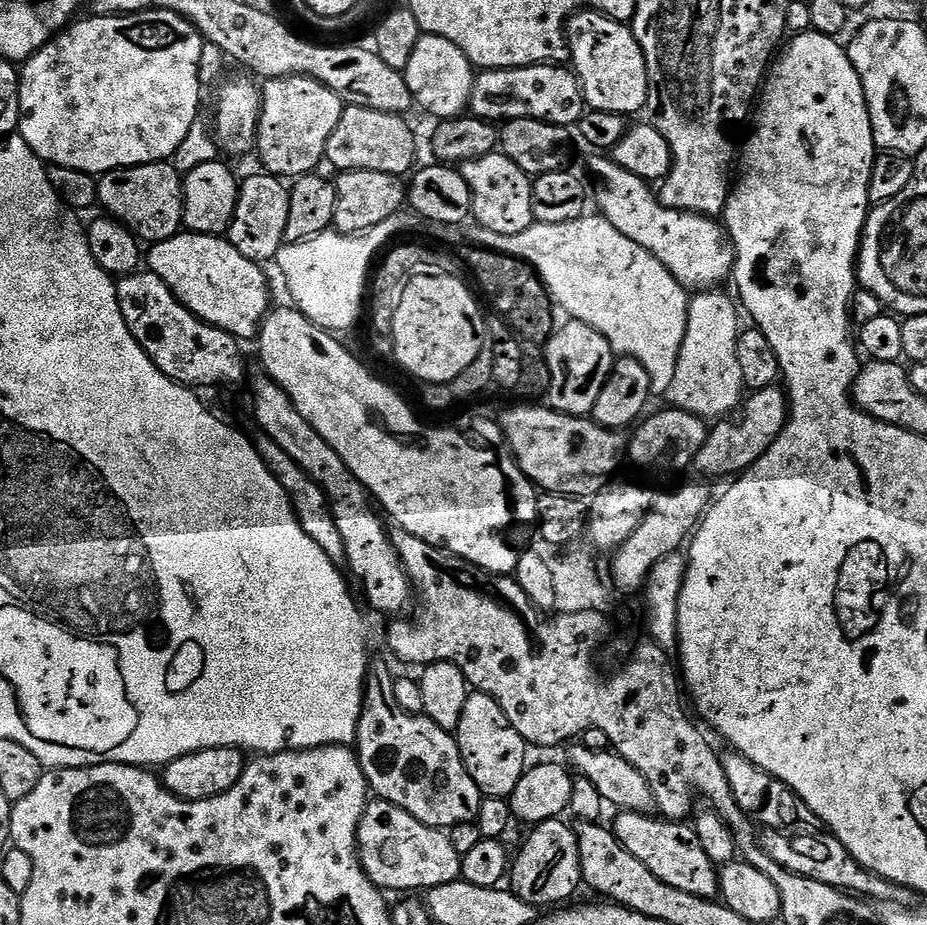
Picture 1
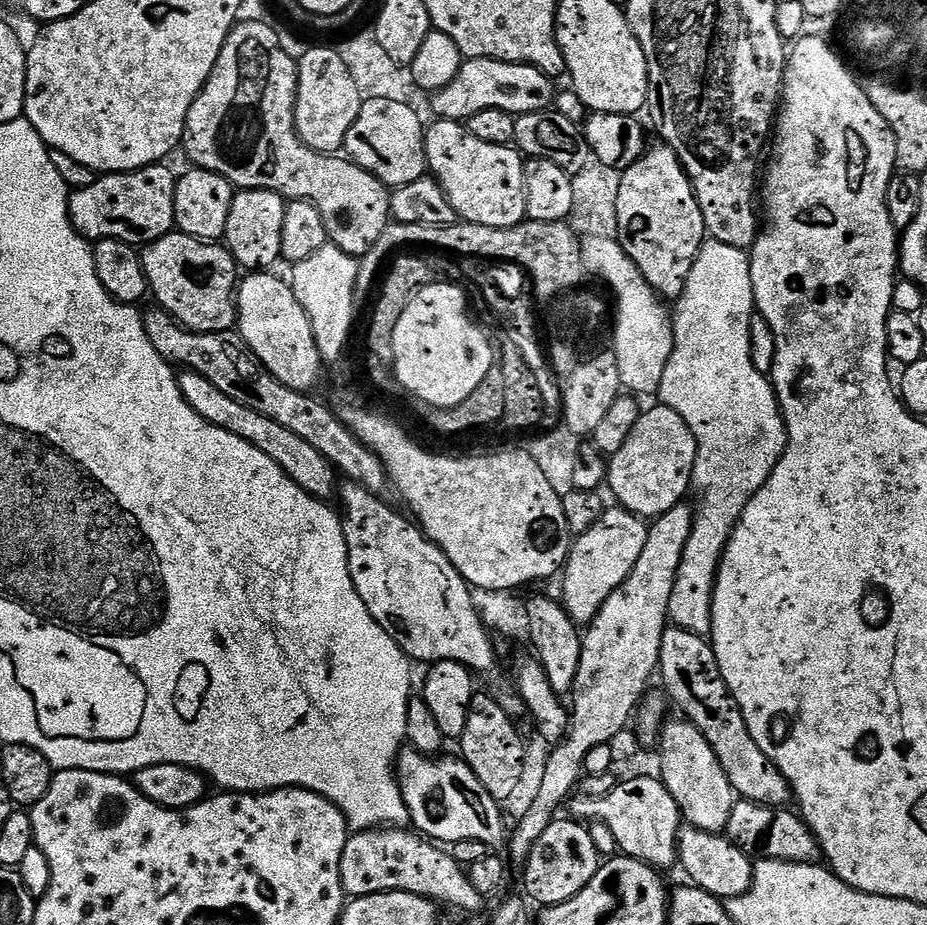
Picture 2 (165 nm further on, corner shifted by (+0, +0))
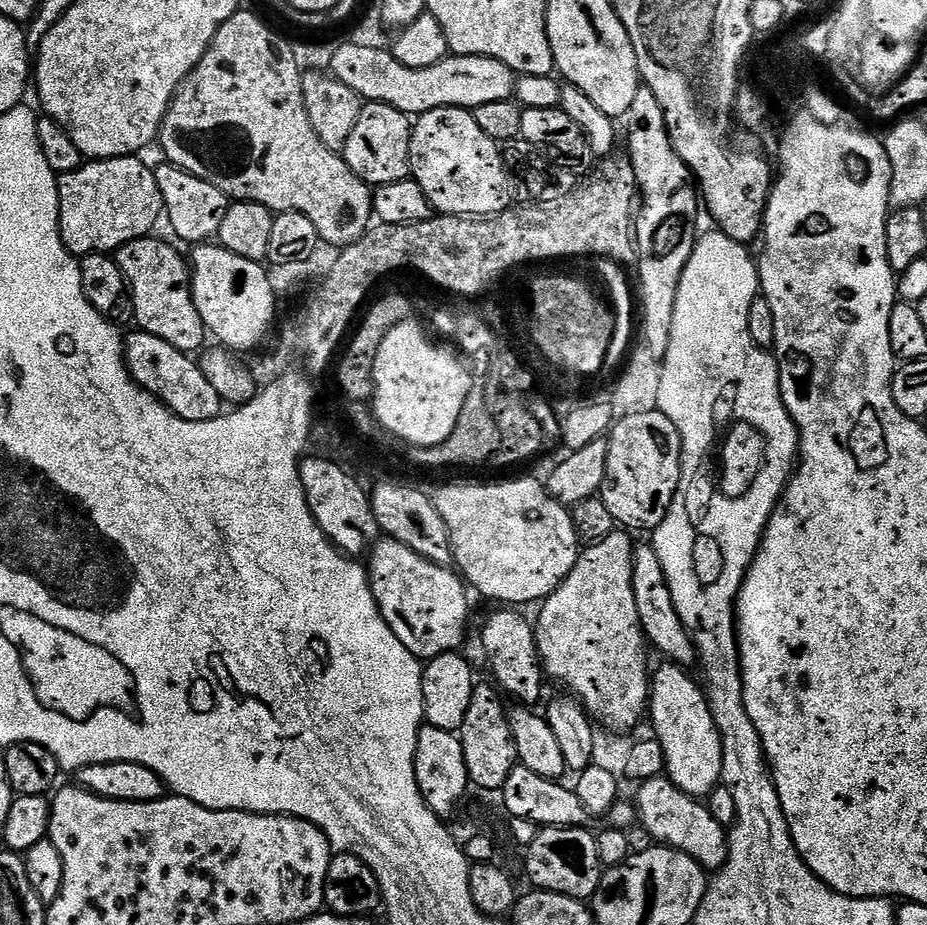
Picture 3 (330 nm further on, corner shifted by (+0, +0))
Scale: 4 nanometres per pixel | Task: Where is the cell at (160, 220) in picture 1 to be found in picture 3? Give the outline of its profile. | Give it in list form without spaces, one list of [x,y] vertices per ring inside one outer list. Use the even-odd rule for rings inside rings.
[[[119,156],[113,160],[94,160],[85,162],[78,170],[60,176],[60,233],[68,251],[77,258],[103,252],[115,253],[123,244],[132,240],[142,240],[165,215],[162,190],[156,181],[155,171],[136,156]]]

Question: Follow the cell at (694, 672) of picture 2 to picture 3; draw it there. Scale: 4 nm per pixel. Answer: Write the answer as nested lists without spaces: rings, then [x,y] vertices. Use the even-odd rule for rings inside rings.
[[[651,543],[635,545],[632,556],[632,581],[634,582],[634,603],[638,605],[645,641],[655,651],[657,648],[664,655],[665,661],[691,669],[698,660],[696,643],[692,641],[692,634],[682,622],[682,618],[678,618],[678,610],[674,606],[674,594],[670,594],[670,582],[666,578],[662,558],[658,558],[656,549]]]

